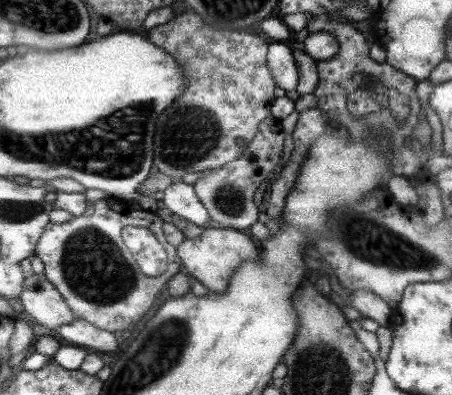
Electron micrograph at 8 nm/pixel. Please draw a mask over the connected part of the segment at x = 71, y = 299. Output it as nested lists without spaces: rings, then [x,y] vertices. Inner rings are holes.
[[[114,197],[96,202],[91,216],[76,216],[74,220],[48,222],[47,231],[40,240],[37,255],[44,261],[48,279],[63,293],[76,317],[91,321],[94,325],[113,335],[116,331],[130,329],[132,324],[152,307],[156,295],[182,269],[177,247],[170,244],[162,227],[164,221],[154,215],[154,208],[136,210],[129,203]],[[124,227],[145,227],[151,230],[167,251],[168,267],[158,277],[144,275],[124,243]]]

